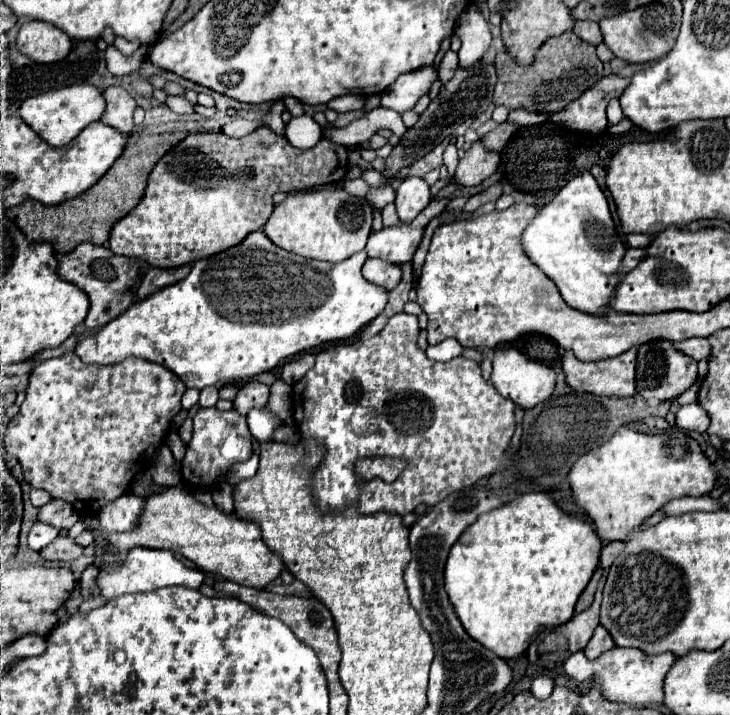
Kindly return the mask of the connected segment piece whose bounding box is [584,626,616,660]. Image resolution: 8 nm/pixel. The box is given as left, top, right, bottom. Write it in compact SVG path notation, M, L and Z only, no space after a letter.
M598 626L598 628L596 628L596 632L594 632L594 636L590 638L588 646L584 648L584 652L586 652L588 660L596 660L596 658L598 658L602 652L610 650L612 646L616 646L616 644L614 644L614 640L612 640L610 632L608 632L606 628Z

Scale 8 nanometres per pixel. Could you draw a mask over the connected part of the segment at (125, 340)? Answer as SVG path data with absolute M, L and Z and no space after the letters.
M258 230L248 234L238 246L210 258L196 260L192 272L184 280L136 300L126 312L100 328L98 334L80 334L74 354L86 364L104 366L116 364L128 356L138 356L166 366L186 384L186 388L198 390L218 382L226 384L238 378L256 376L260 372L274 370L280 360L298 352L350 338L384 310L388 292L366 282L360 274L366 258L368 256L362 250L338 264L308 260L278 248L262 230Z

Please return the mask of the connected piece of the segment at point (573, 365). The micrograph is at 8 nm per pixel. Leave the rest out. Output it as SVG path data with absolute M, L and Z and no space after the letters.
M634 346L616 358L606 358L606 360L598 360L598 362L582 362L572 352L566 352L562 356L562 368L566 372L566 382L574 390L596 394L596 396L618 396L618 398L634 396L636 394L636 378L634 378L636 350L638 348Z

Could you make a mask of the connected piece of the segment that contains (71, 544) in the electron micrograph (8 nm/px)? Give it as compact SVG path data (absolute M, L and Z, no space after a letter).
M58 536L52 544L48 544L40 556L44 560L60 560L60 562L72 562L78 560L84 552L84 546L80 546L74 538L70 536Z

